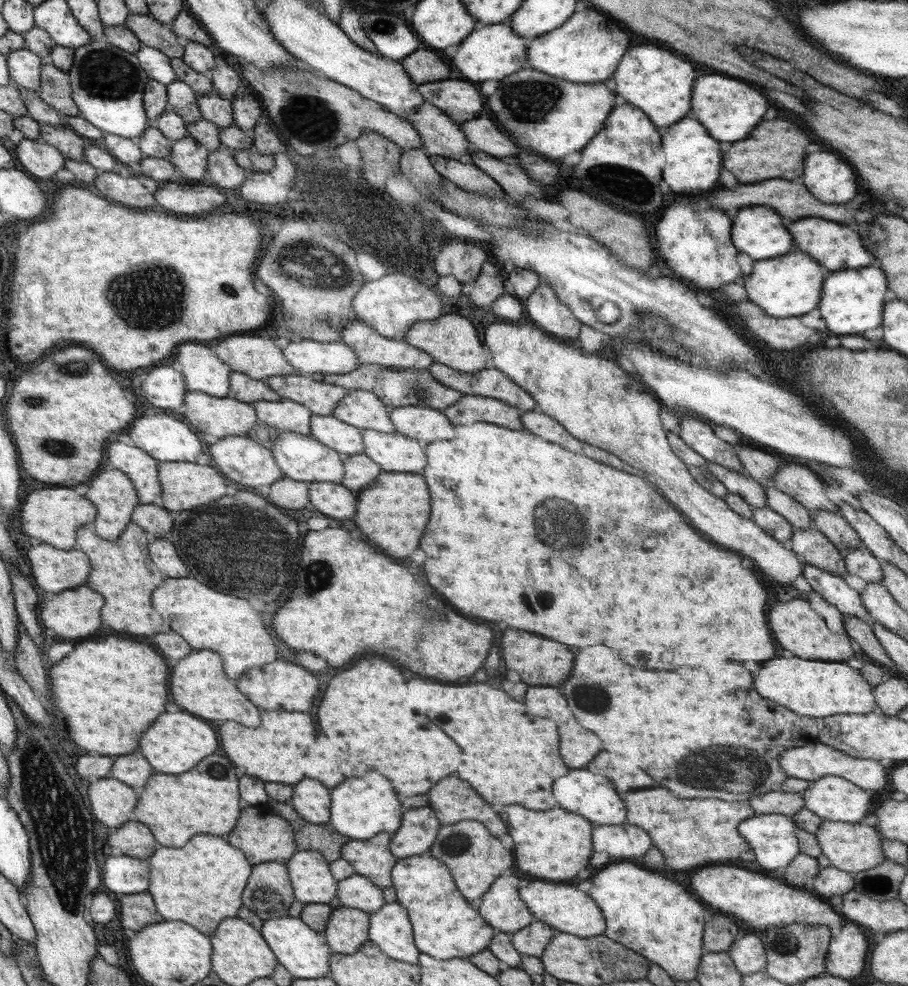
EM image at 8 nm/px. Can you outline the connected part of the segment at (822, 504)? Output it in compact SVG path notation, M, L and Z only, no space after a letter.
M782 463L772 481L776 490L783 491L784 494L797 499L809 511L838 512L839 510L839 507L824 494L824 482L820 476L810 471L807 466L796 463Z

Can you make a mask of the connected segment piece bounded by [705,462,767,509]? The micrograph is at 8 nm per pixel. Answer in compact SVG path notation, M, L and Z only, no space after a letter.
M707 462L705 469L718 478L728 492L740 495L753 509L767 506L767 495L762 484L746 472L730 470L726 466L720 466L718 462Z

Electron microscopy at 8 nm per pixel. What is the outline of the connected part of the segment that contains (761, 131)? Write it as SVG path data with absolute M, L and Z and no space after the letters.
M764 120L760 126L756 126L756 134L752 138L746 138L744 142L730 144L730 148L724 152L724 168L732 172L742 184L754 184L770 178L784 178L790 182L802 184L802 166L804 166L804 148L810 144L810 136L796 124L790 122L788 132L788 120Z

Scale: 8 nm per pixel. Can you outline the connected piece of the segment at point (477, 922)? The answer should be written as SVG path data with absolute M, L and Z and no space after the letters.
M430 854L398 859L392 870L392 879L396 902L406 907L413 925L415 945L422 954L440 960L467 959L489 948L496 930L476 906L463 897L446 863Z

